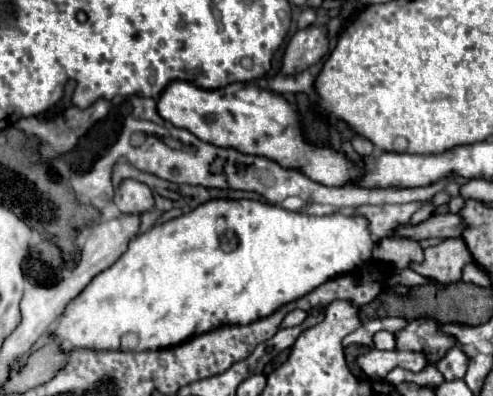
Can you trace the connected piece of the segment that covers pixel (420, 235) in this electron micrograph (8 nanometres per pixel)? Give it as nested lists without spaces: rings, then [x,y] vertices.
[[[433,215],[427,221],[419,223],[417,227],[405,225],[397,229],[399,237],[415,237],[417,241],[427,239],[427,237],[439,237],[439,239],[453,239],[453,237],[461,237],[465,231],[465,223],[461,215]]]

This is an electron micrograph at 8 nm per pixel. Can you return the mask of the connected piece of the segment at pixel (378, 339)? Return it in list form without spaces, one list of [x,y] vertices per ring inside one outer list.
[[[379,331],[379,333],[375,333],[375,337],[373,337],[373,347],[375,347],[375,349],[393,351],[393,349],[395,349],[395,337],[393,337],[389,331]]]

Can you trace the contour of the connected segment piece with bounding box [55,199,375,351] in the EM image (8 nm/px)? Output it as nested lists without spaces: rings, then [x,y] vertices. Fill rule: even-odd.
[[[213,199],[191,213],[155,225],[147,233],[131,239],[121,259],[101,271],[101,275],[69,303],[55,329],[55,337],[59,343],[65,343],[65,347],[121,349],[121,337],[131,331],[139,337],[135,351],[173,347],[221,323],[251,323],[253,319],[271,315],[277,307],[307,295],[333,277],[361,271],[371,261],[373,245],[369,221],[361,215],[331,213],[319,217],[253,199]]]

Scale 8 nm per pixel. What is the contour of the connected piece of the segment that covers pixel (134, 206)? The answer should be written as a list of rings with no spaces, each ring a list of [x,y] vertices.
[[[125,179],[117,187],[113,201],[121,213],[145,213],[155,205],[151,189],[135,179]]]

